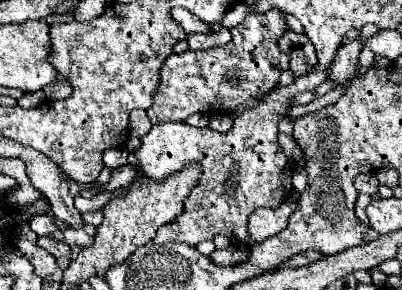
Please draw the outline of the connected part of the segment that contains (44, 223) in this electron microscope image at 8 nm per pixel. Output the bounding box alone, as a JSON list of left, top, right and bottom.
[28,215,58,235]

